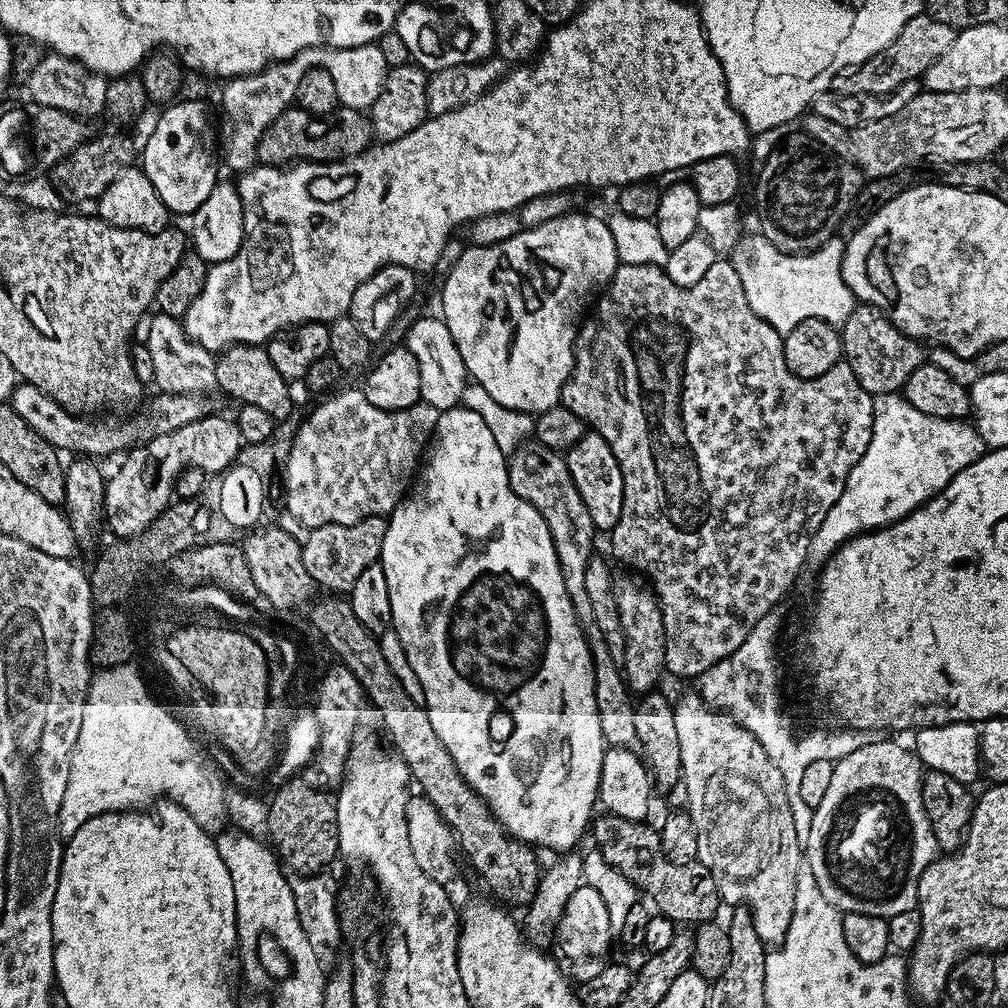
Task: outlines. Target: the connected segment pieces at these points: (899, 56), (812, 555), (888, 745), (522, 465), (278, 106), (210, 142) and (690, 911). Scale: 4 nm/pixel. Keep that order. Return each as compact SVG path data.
M921 14L915 16L898 34L898 38L886 50L876 56L871 56L866 63L861 64L832 79L831 91L842 96L853 98L868 98L864 96L884 96L895 88L903 86L907 80L919 81L924 71L931 64L938 62L946 49L954 43L957 29L938 22L933 16Z
M900 394L875 397L870 446L866 446L866 454L862 454L854 470L850 470L846 486L842 490L842 498L838 498L838 502L830 506L830 514L822 518L822 526L818 526L818 530L812 535L806 553L807 559L812 559L816 566L823 565L829 556L834 555L837 548L844 545L844 541L877 528L886 528L904 516L909 516L915 508L920 508L937 496L959 472L983 456L985 451L984 440L971 423L964 420L943 420L930 414L922 414L922 410L914 410L914 406L910 406L910 402L906 402Z
M878 738L876 742L866 742L858 750L854 750L854 754L846 754L846 758L835 761L834 774L830 778L826 795L823 796L822 802L818 802L818 806L812 809L810 830L802 844L802 860L810 870L810 874L814 874L814 882L818 890L822 890L822 898L826 898L826 902L830 902L830 906L834 906L841 914L853 912L891 918L903 912L911 912L917 907L916 892L904 892L904 896L900 896L896 904L888 904L888 908L856 908L852 896L845 895L844 884L832 877L832 872L828 869L830 860L824 856L823 846L832 832L831 822L836 804L840 803L841 797L856 792L856 788L868 788L868 784L880 784L880 788L892 788L892 792L896 792L896 796L900 796L904 804L908 804L908 812L912 812L912 820L916 820L916 836L924 840L924 848L920 848L920 856L916 856L916 868L912 868L912 876L922 875L938 856L932 823L930 818L926 818L926 808L922 802L925 769L911 747L903 748L898 741L892 739L896 738Z
M525 442L518 445L506 460L508 466L508 481L518 494L546 522L550 530L550 538L554 542L554 554L558 558L558 566L562 570L562 582L566 586L566 594L572 603L576 622L584 631L584 640L592 655L592 673L594 674L594 702L598 706L598 722L602 726L605 741L614 748L637 747L636 731L634 730L634 700L630 695L628 684L624 681L621 665L610 658L610 650L598 630L598 622L594 618L594 610L590 607L590 598L586 595L586 566L594 555L592 536L597 535L596 527L592 525L590 510L582 502L574 480L570 478L567 459L561 453L550 450L535 442Z
M291 59L269 63L259 72L250 72L246 76L234 76L220 92L220 128L218 127L218 152L225 168L235 174L243 174L257 167L256 151L262 134L268 127L294 104L294 71Z
M183 100L175 101L161 111L161 122L142 144L140 168L171 213L190 216L210 196L219 181L220 168L216 134L208 128L210 112L207 106L198 100Z
M604 814L604 817L600 818L597 817L592 824L592 835L594 834L594 840L596 842L595 847L597 848L597 851L600 851L600 853L603 856L603 860L608 864L614 866L615 869L618 869L620 873L624 877L627 878L628 881L631 882L631 884L635 885L637 888L637 891L640 891L643 895L644 893L652 900L654 906L653 909L661 916L667 917L668 920L672 921L672 923L675 924L681 924L684 926L690 926L686 924L701 924L701 923L709 923L710 921L713 921L717 916L715 916L718 912L718 908L722 906L722 897L719 890L719 881L717 880L717 877L713 874L713 871L703 866L703 864L700 862L700 860L696 859L694 861L689 861L686 864L674 864L668 860L667 856L663 852L662 844L661 844L661 838L659 831L653 827L648 827L647 823L641 822L641 821L635 821L635 820L628 820L623 819L621 816L614 816L611 814Z

